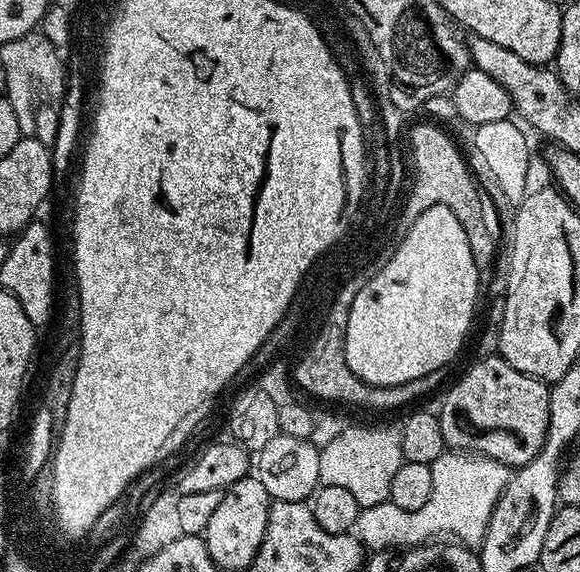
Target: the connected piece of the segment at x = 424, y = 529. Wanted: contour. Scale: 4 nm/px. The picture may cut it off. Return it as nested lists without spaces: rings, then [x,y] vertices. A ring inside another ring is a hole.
[[[447,452],[432,465],[432,496],[424,508],[404,512],[389,501],[374,507],[362,507],[354,530],[363,547],[371,551],[409,548],[431,541],[430,534],[450,534],[451,539],[471,548],[481,547],[494,505],[510,482],[511,471],[502,462],[485,458],[477,452]]]

